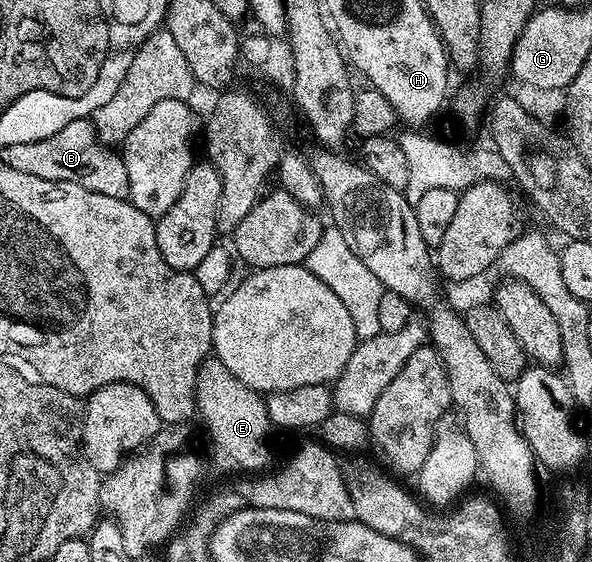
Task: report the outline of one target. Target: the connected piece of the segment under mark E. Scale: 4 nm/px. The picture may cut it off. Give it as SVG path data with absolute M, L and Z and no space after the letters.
M208 357L197 373L195 403L198 418L203 418L207 426L206 434L221 444L220 453L228 464L243 473L259 473L268 466L271 451L267 448L267 434L273 431L273 424L267 400L260 392L233 377L220 359Z

